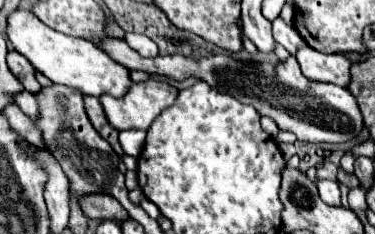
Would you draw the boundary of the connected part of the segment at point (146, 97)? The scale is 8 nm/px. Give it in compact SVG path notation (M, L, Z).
M149 79L143 83L133 83L129 93L121 99L113 99L109 95L101 95L103 111L111 127L117 131L123 129L141 129L147 131L151 121L173 101L177 101L179 91L167 81Z

